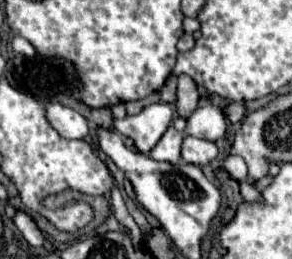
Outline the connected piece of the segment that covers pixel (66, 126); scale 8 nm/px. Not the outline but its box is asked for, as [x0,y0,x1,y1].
[47,103,89,139]

